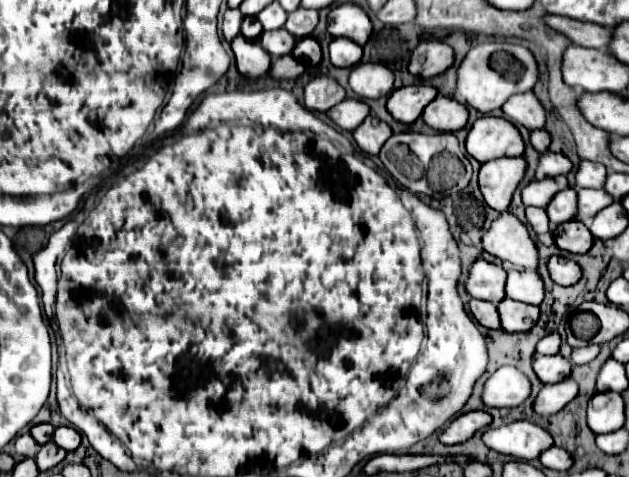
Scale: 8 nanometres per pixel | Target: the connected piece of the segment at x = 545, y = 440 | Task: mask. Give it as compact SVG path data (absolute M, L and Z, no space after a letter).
M518 420L500 428L484 430L482 440L488 448L514 456L518 460L536 460L544 450L554 446L552 436L544 428L528 420Z

